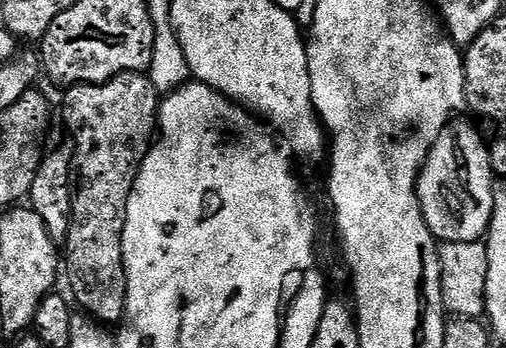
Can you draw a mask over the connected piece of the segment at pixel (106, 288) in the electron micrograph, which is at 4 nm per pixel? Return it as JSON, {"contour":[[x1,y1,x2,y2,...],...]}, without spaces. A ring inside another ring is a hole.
{"contour":[[145,72,121,73,99,85,72,85,65,90,62,117,70,128,74,146,72,170,72,223,64,242,64,273,70,276,73,300,99,323,121,322,126,315,126,268,122,254,124,223,134,180,156,140,160,91]]}

